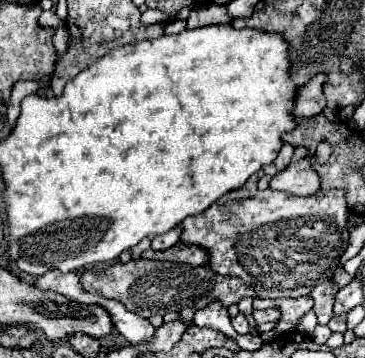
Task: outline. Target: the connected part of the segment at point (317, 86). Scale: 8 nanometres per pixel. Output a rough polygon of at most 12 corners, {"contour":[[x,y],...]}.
{"contour":[[325,76],[297,88],[293,114],[311,118],[325,108]]}

